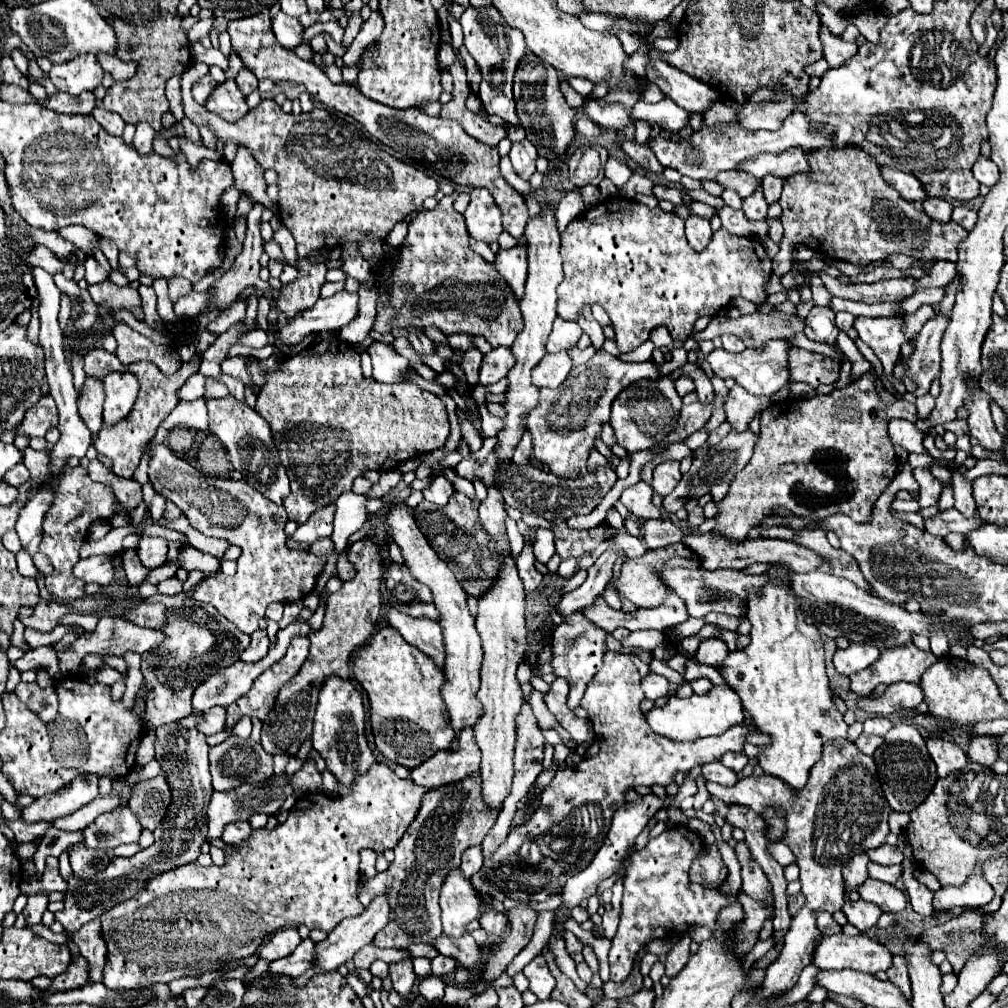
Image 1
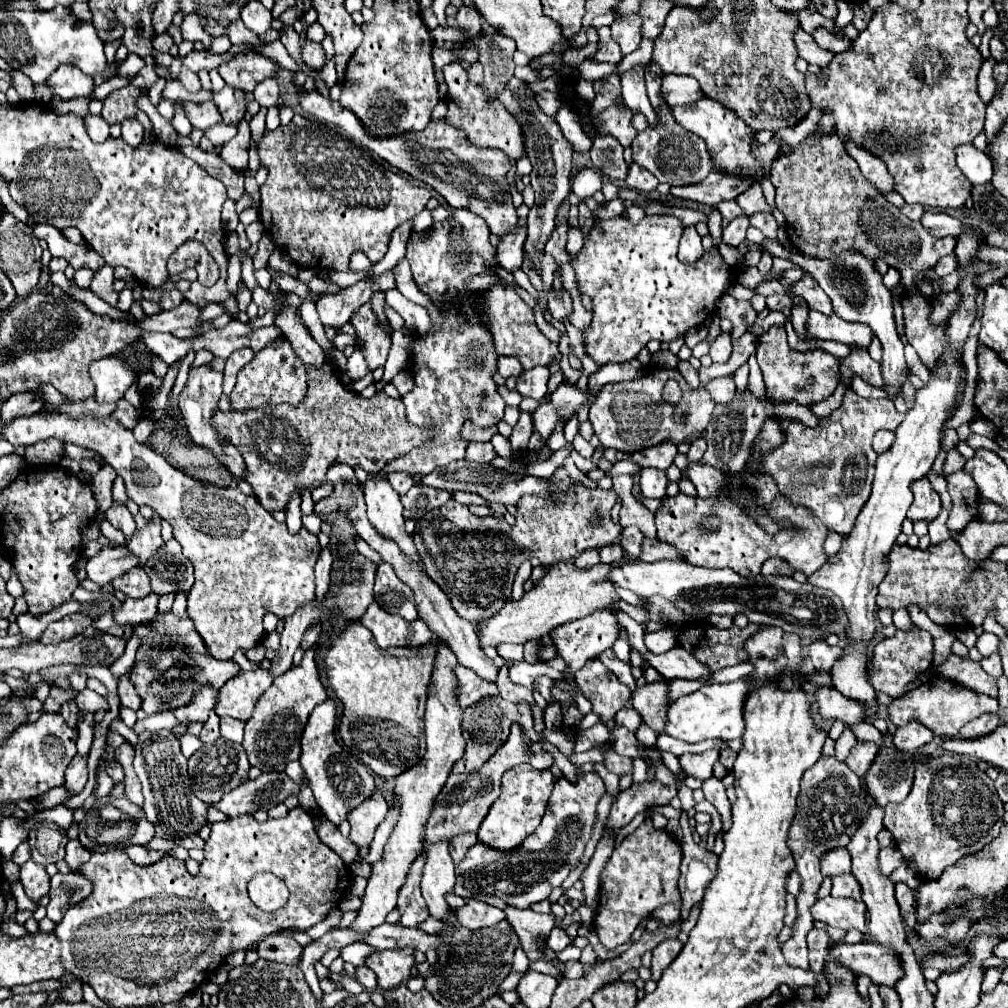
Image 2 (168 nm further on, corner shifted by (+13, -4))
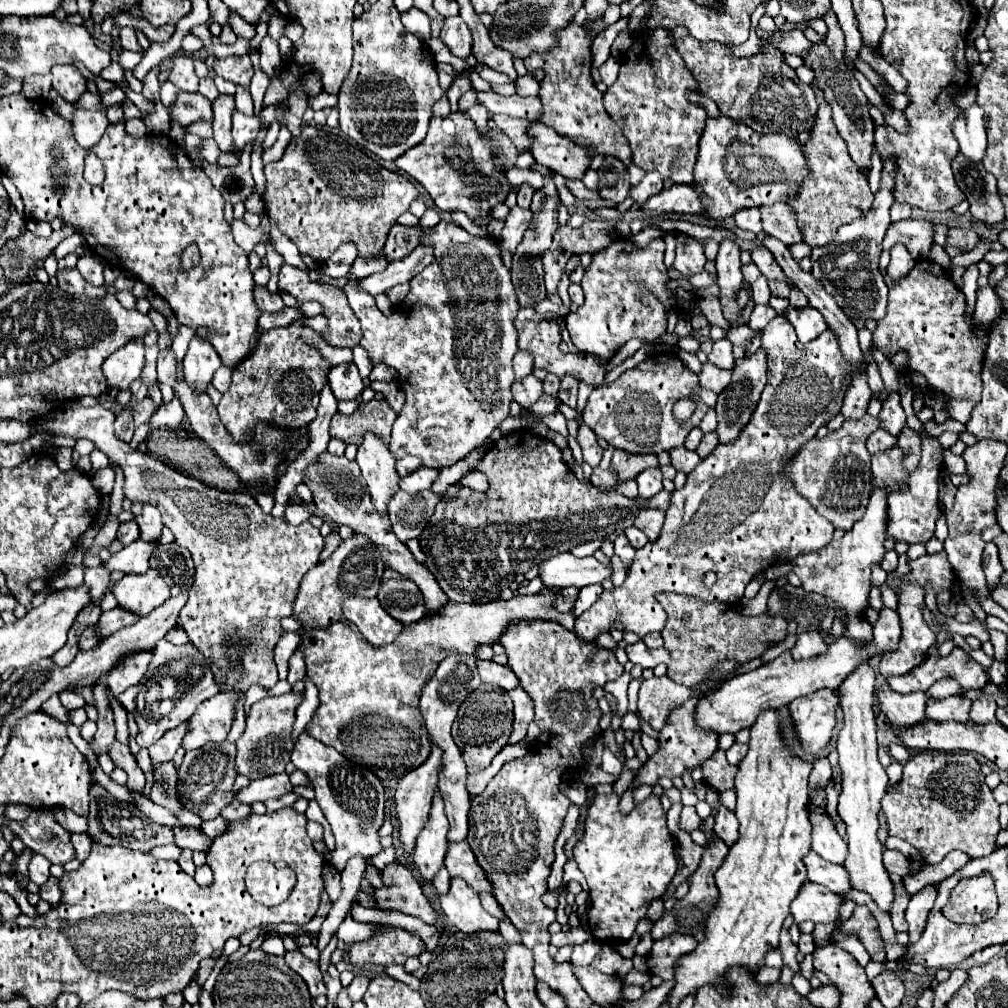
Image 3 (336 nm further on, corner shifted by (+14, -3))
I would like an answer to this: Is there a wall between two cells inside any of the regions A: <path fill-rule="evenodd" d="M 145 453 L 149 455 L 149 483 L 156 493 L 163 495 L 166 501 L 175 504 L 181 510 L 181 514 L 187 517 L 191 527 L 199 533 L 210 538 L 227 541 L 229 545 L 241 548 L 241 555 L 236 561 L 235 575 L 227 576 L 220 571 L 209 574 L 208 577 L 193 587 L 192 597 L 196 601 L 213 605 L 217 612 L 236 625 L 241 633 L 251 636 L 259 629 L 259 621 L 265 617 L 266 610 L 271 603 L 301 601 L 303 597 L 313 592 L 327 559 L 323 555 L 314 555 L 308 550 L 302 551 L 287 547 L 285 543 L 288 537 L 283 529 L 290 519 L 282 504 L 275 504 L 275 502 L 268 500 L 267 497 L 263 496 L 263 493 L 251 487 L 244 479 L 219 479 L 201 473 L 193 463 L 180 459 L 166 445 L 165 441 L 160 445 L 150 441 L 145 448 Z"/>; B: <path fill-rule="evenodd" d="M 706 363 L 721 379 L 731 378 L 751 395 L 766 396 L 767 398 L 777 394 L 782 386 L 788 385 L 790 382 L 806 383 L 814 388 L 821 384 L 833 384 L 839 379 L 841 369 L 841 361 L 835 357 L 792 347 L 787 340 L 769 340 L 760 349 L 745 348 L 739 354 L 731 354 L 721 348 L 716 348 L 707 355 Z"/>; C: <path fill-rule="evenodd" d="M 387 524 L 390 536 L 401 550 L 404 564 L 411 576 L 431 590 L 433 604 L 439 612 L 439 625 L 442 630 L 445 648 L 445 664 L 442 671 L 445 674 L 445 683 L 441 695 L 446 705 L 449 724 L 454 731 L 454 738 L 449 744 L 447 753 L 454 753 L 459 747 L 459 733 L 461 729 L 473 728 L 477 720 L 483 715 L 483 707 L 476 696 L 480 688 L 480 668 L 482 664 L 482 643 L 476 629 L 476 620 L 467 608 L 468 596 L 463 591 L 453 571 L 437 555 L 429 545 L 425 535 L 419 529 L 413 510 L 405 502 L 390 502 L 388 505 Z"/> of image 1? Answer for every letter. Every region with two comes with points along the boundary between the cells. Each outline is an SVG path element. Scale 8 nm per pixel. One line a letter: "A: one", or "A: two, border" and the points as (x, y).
A: one
B: two, border (790, 346), (787, 349), (786, 357), (786, 367), (790, 381)
C: one

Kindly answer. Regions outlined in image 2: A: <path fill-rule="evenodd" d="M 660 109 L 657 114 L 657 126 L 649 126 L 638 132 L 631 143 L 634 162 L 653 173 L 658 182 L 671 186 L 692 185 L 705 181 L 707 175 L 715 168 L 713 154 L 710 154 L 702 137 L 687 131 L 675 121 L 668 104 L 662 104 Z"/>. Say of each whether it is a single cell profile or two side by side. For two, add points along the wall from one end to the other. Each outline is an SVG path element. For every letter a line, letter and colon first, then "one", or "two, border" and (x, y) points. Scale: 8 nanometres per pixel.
A: one

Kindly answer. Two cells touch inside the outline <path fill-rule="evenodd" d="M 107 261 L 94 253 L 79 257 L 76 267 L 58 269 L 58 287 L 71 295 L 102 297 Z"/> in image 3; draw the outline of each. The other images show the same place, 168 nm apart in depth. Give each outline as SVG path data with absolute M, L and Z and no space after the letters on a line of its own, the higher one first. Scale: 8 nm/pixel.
M87 253L85 256L79 257L76 267L88 284L93 285L93 287L104 287L104 268L106 265L107 261L102 260L101 256Z
M77 267L58 269L58 287L71 295L85 295L90 297L102 297L104 287L93 287L87 283Z

